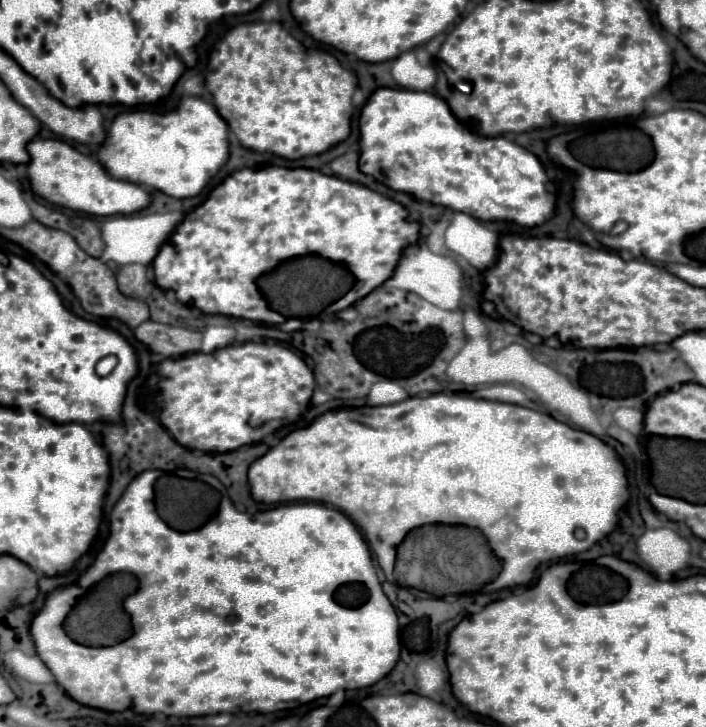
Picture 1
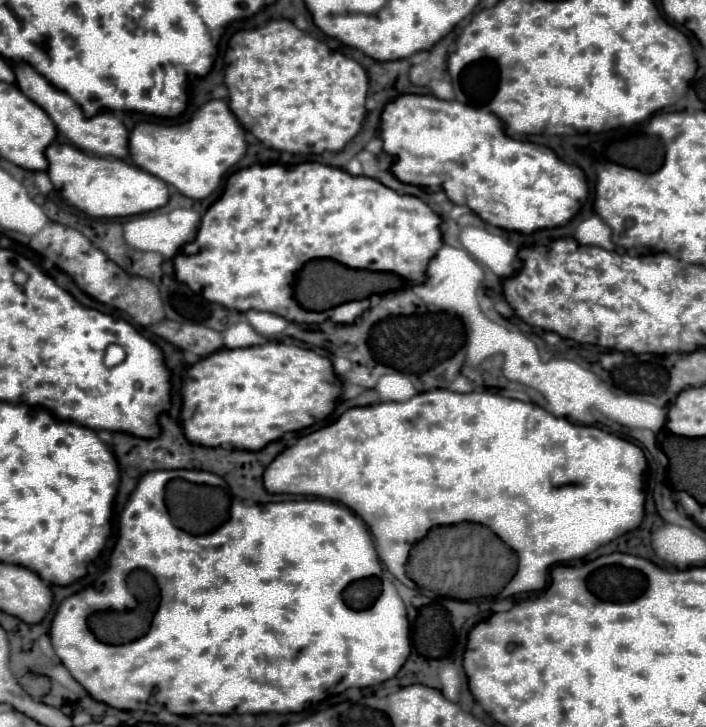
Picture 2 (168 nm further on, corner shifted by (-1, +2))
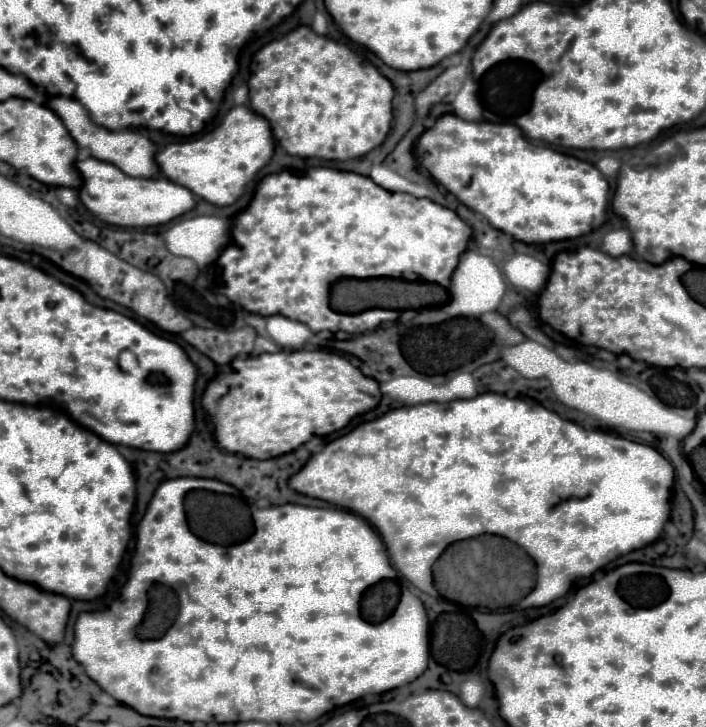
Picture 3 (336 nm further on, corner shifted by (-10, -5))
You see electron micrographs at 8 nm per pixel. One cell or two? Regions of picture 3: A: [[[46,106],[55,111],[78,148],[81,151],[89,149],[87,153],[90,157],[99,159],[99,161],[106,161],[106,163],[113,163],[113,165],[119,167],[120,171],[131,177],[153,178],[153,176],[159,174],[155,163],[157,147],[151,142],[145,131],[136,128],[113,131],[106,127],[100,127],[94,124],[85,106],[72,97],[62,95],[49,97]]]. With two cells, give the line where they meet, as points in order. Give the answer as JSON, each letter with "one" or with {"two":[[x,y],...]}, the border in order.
{"A":"one"}

